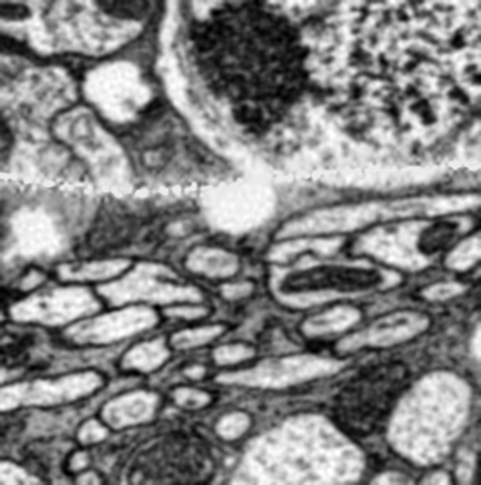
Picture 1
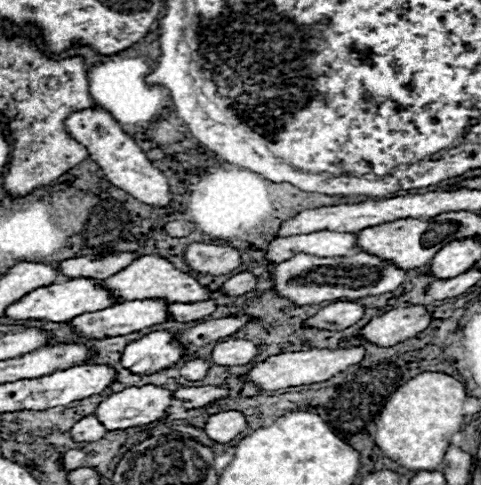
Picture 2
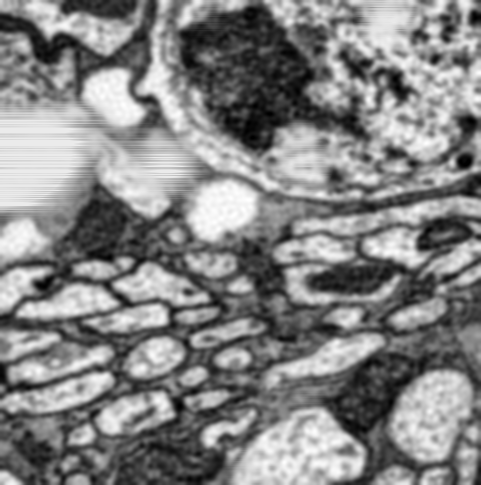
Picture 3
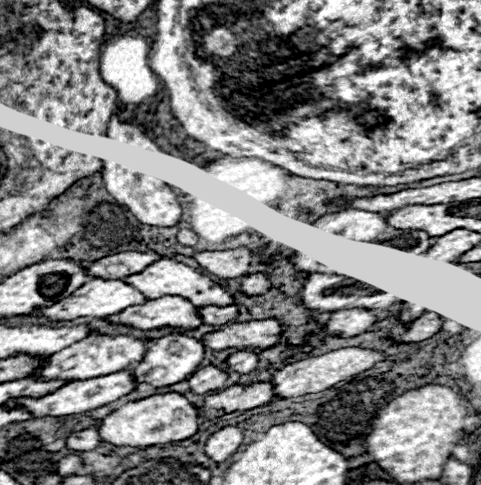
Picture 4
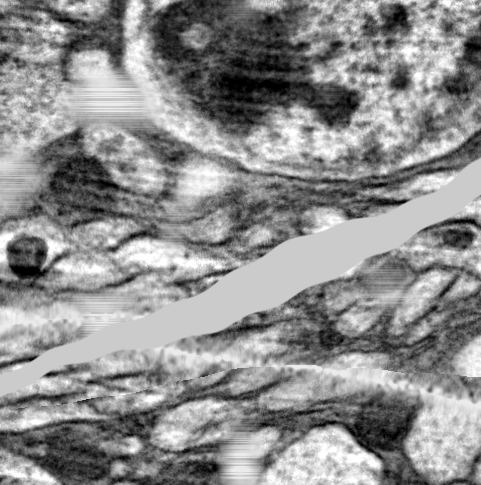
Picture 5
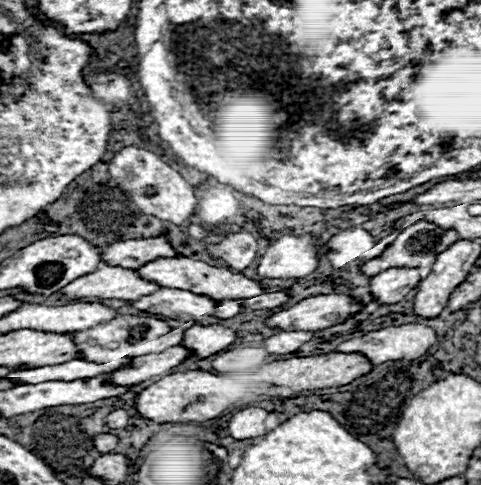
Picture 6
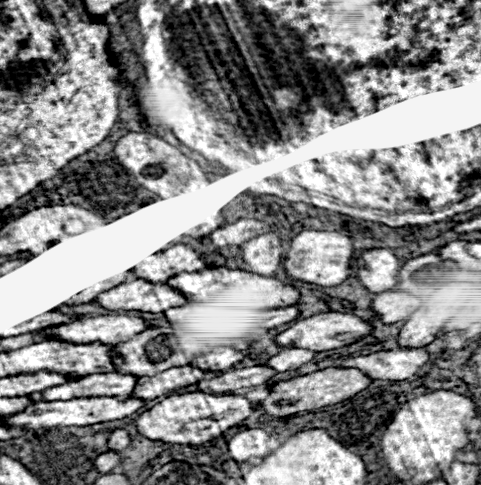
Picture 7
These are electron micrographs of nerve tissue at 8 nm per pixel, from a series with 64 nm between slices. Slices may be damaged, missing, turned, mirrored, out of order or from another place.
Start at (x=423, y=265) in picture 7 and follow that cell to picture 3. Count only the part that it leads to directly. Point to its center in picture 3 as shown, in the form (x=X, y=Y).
(x=361, y=282)

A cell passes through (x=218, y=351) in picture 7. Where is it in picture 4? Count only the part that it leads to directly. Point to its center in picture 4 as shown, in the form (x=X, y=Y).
(x=176, y=358)

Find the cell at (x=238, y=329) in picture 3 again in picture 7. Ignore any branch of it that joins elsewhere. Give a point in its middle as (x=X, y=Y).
(x=322, y=332)

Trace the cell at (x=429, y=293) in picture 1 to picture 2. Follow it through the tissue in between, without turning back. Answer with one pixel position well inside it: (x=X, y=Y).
(x=441, y=289)

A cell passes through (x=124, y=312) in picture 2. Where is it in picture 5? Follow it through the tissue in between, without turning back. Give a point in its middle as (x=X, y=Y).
(x=156, y=290)

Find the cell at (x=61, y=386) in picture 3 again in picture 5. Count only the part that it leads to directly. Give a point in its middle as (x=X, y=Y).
(x=136, y=399)

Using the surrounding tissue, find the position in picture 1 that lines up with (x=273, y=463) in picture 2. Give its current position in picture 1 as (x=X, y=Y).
(x=282, y=463)

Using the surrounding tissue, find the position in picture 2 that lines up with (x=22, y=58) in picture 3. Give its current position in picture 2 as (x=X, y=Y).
(x=32, y=50)

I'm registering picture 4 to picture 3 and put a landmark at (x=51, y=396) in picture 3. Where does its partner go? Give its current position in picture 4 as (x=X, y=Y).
(x=48, y=400)

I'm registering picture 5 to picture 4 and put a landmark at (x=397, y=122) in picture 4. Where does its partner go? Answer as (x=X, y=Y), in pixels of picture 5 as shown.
(x=363, y=106)

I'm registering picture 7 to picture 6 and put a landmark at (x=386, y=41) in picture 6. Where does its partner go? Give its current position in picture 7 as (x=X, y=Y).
(x=389, y=24)

